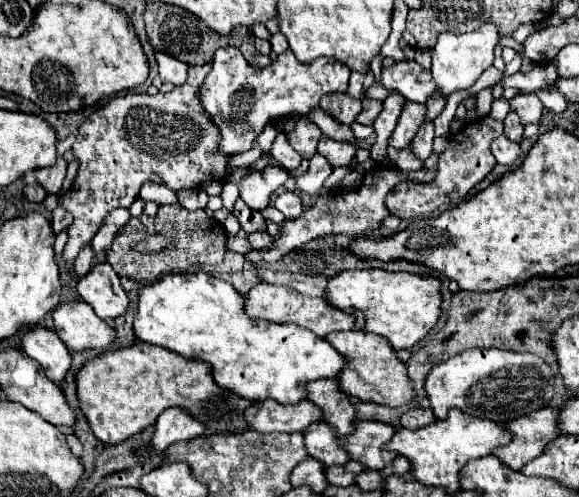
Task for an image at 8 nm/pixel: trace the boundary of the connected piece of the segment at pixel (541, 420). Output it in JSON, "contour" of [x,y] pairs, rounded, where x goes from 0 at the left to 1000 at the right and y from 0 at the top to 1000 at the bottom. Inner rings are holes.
{"contour":[[[938,819],[924,831],[903,835],[876,855],[883,871],[879,895],[858,899],[851,915],[879,936],[879,944],[896,948],[910,928],[931,920],[938,903],[945,899],[945,887],[955,887],[962,879],[959,871],[959,839],[965,823]]]}

